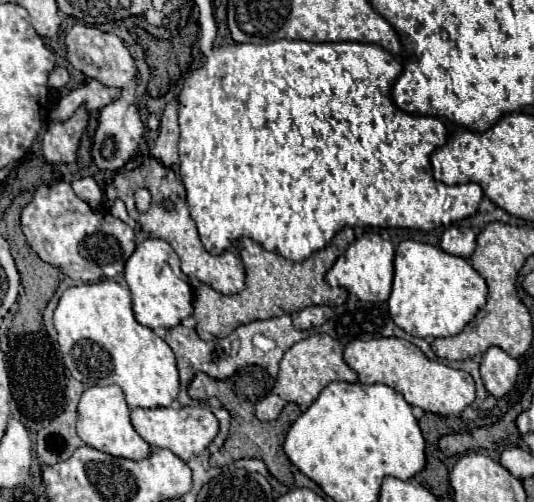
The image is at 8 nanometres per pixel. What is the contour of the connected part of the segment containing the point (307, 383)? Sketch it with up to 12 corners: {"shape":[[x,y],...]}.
{"shape":[[325,333],[295,343],[279,365],[261,421],[287,403],[303,411],[333,381],[357,383],[343,347]]}

